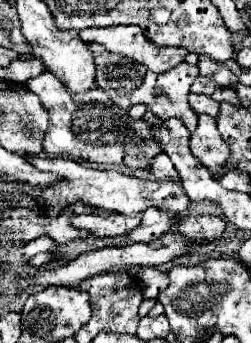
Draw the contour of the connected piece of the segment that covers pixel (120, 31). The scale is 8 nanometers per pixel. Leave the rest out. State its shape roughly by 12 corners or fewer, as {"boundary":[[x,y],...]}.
{"boundary":[[139,26],[81,30],[83,42],[131,56],[151,72],[167,72],[189,54],[157,46]]}

